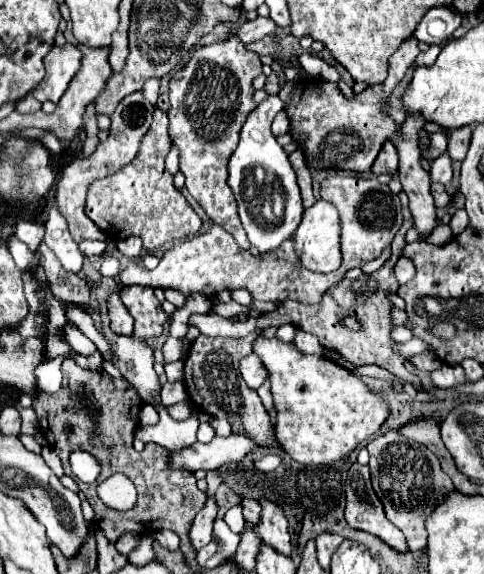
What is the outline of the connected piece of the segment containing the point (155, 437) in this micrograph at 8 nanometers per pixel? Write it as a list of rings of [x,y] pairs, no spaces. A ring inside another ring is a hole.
[[[165,409],[159,411],[159,421],[155,425],[141,425],[135,433],[143,443],[157,443],[165,449],[183,449],[197,441],[197,427],[199,427],[199,415],[193,413],[193,417],[185,421],[173,421]]]

